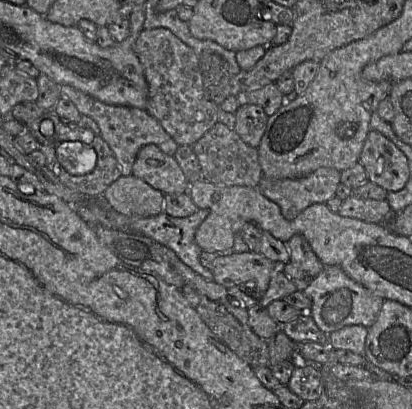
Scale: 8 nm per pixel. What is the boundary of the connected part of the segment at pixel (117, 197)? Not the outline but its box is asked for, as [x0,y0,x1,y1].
[102,176,165,217]

